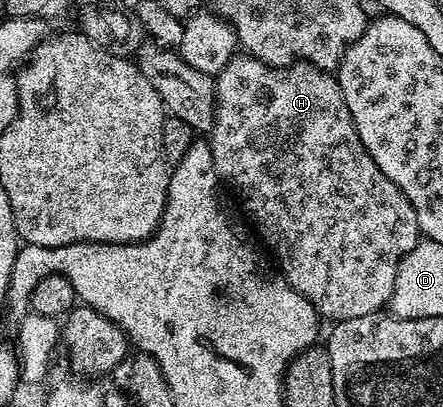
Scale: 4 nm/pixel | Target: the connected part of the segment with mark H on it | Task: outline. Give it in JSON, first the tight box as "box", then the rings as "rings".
{"box":[209,52,421,323],"rings":[[[239,52],[225,64],[225,68],[221,68],[219,74],[214,75],[214,79],[215,123],[209,131],[209,141],[215,172],[226,185],[228,182],[239,193],[248,216],[259,225],[259,234],[264,242],[262,245],[264,247],[267,245],[279,257],[277,266],[283,277],[297,292],[301,292],[301,296],[305,296],[305,300],[309,300],[309,304],[313,304],[320,319],[331,318],[332,323],[337,323],[357,320],[357,316],[380,313],[390,303],[393,296],[401,260],[421,241],[417,212],[413,212],[413,204],[409,204],[401,188],[397,188],[397,184],[393,184],[393,180],[389,180],[389,176],[385,176],[385,172],[377,168],[373,156],[369,156],[369,152],[359,142],[357,128],[353,124],[351,113],[343,99],[338,77],[334,73],[319,70],[316,66],[302,60],[286,68],[280,68],[269,66],[260,58],[252,58],[246,52]]]}

